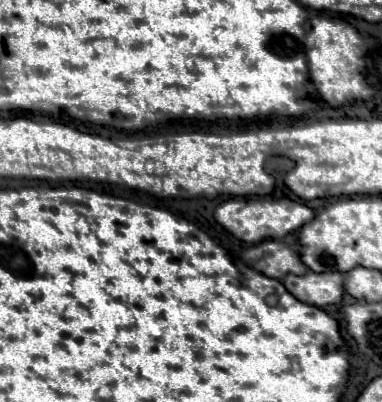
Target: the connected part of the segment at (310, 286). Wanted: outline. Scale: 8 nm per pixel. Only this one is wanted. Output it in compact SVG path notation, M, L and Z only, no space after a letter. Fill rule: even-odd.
M312 273L306 275L286 275L284 287L302 303L326 307L326 305L338 305L342 301L342 273Z

